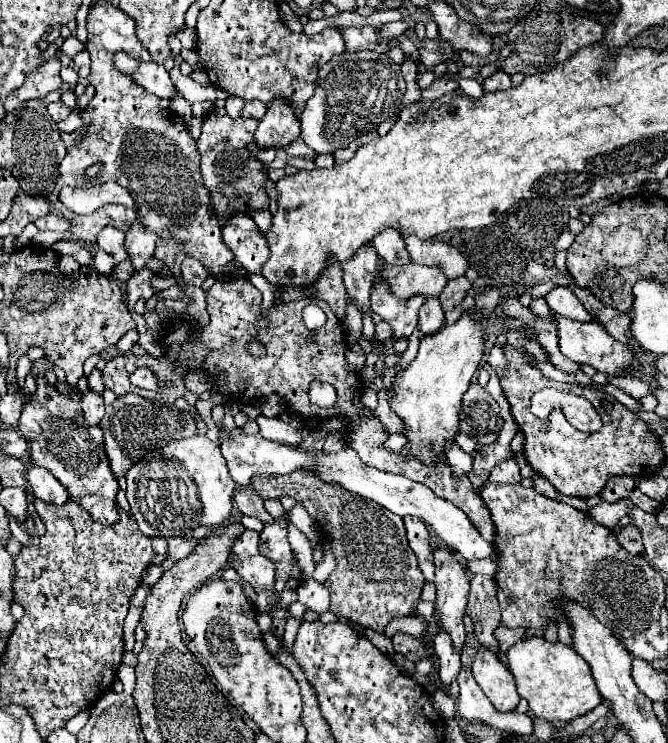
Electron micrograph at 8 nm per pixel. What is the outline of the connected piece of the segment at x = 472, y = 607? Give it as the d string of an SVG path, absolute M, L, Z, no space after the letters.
M472 576L468 614L474 622L474 634L478 642L490 652L496 652L498 644L494 638L494 630L500 626L500 608L496 598L496 580L492 576Z

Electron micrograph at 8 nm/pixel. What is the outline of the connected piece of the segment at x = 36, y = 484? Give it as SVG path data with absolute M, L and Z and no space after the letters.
M28 468L28 484L32 488L32 494L38 500L44 500L48 504L62 506L68 502L68 490L46 470L46 468Z

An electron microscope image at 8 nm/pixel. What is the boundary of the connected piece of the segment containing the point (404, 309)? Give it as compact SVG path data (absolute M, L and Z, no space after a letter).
M378 278L376 288L372 290L372 312L376 312L384 322L392 328L392 340L410 338L418 324L418 310L426 300L408 300L408 304L400 304L394 296L388 296L388 288Z

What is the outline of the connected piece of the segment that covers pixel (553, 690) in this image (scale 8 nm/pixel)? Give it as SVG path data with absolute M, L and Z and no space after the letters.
M544 638L520 640L506 652L506 664L516 680L520 698L526 698L530 710L548 722L550 720L570 722L594 710L602 702L600 692L596 692L596 684L592 680L586 660L580 658L570 646L564 646L562 642L550 644Z

